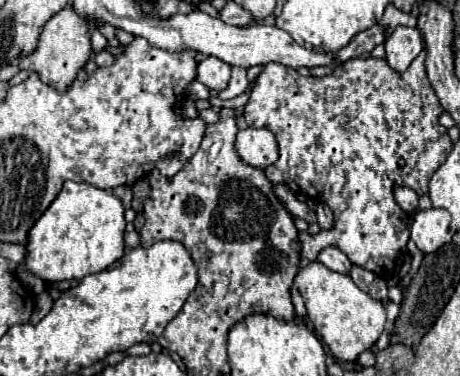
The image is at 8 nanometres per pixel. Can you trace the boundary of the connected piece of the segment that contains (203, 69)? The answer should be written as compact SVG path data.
M206 57L196 67L196 79L204 83L208 89L222 91L230 81L230 69L232 67L224 61L218 61L218 57Z

